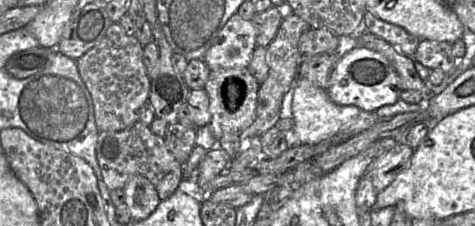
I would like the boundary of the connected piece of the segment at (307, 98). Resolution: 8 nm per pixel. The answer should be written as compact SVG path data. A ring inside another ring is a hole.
M296 79L293 86L292 113L293 132L300 144L318 144L338 133L340 128L354 120L361 110L355 105L334 103L326 90L314 86L307 79Z

